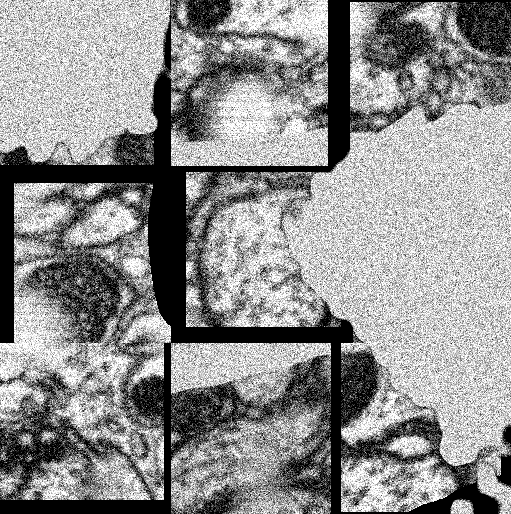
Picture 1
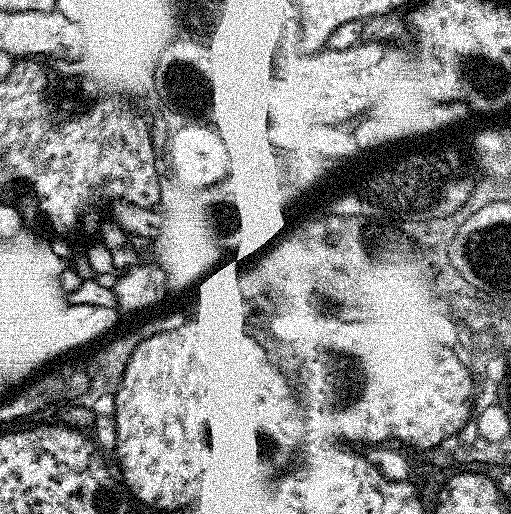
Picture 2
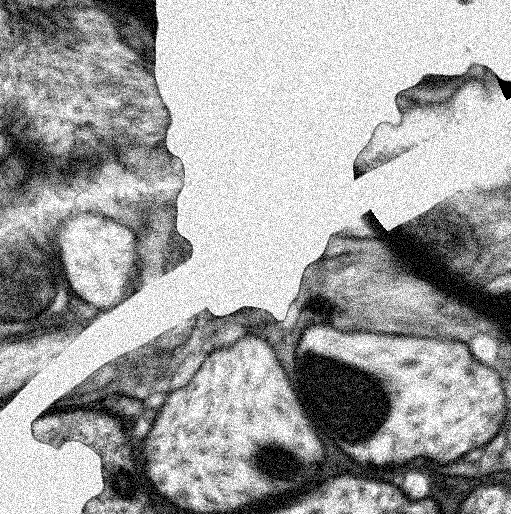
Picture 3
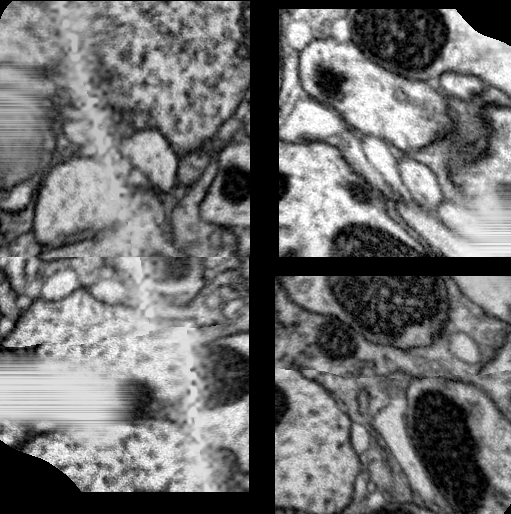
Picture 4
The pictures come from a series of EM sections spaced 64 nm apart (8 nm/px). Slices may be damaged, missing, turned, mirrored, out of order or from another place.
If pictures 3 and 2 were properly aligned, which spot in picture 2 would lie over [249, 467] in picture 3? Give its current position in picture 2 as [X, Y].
[199, 448]

